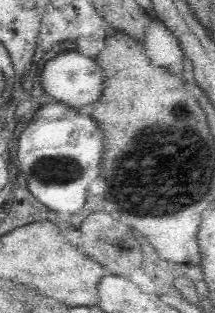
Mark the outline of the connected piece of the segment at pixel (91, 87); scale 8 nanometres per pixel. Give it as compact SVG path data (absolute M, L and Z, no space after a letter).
M64 50L47 60L41 72L41 85L52 100L65 103L78 111L89 110L100 97L103 88L103 72L98 63L76 50Z

